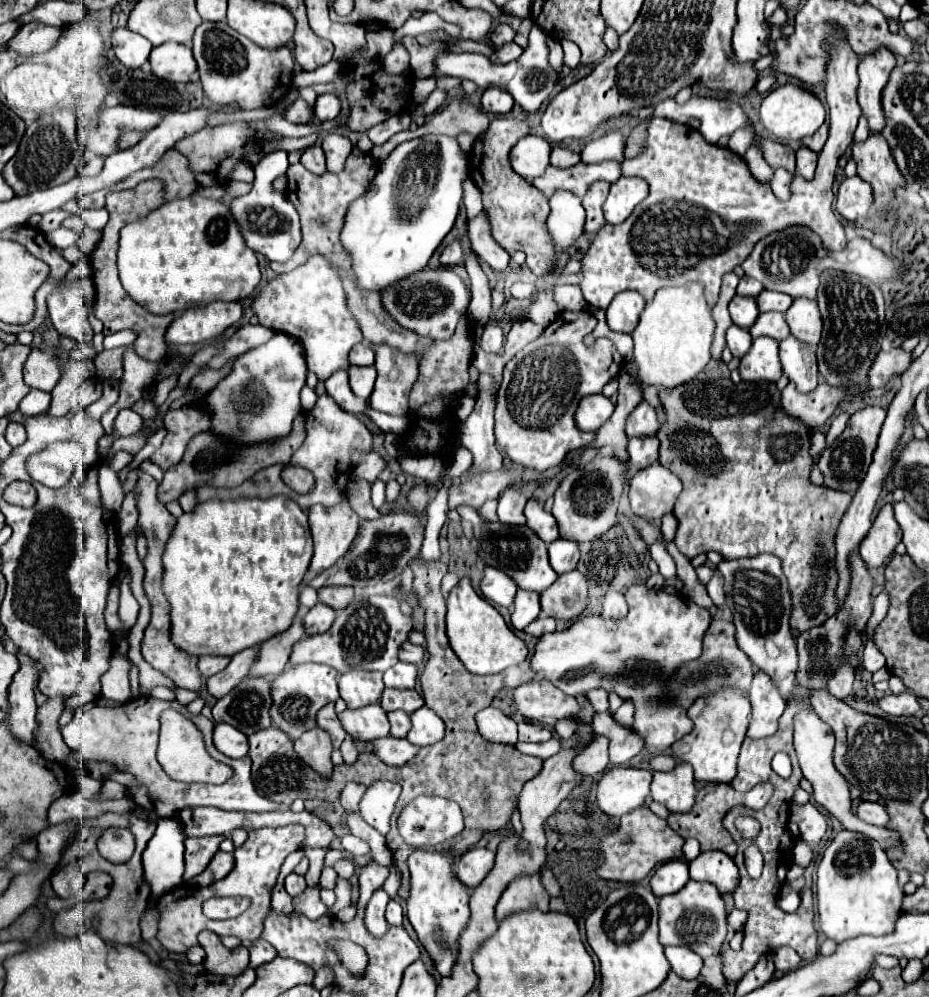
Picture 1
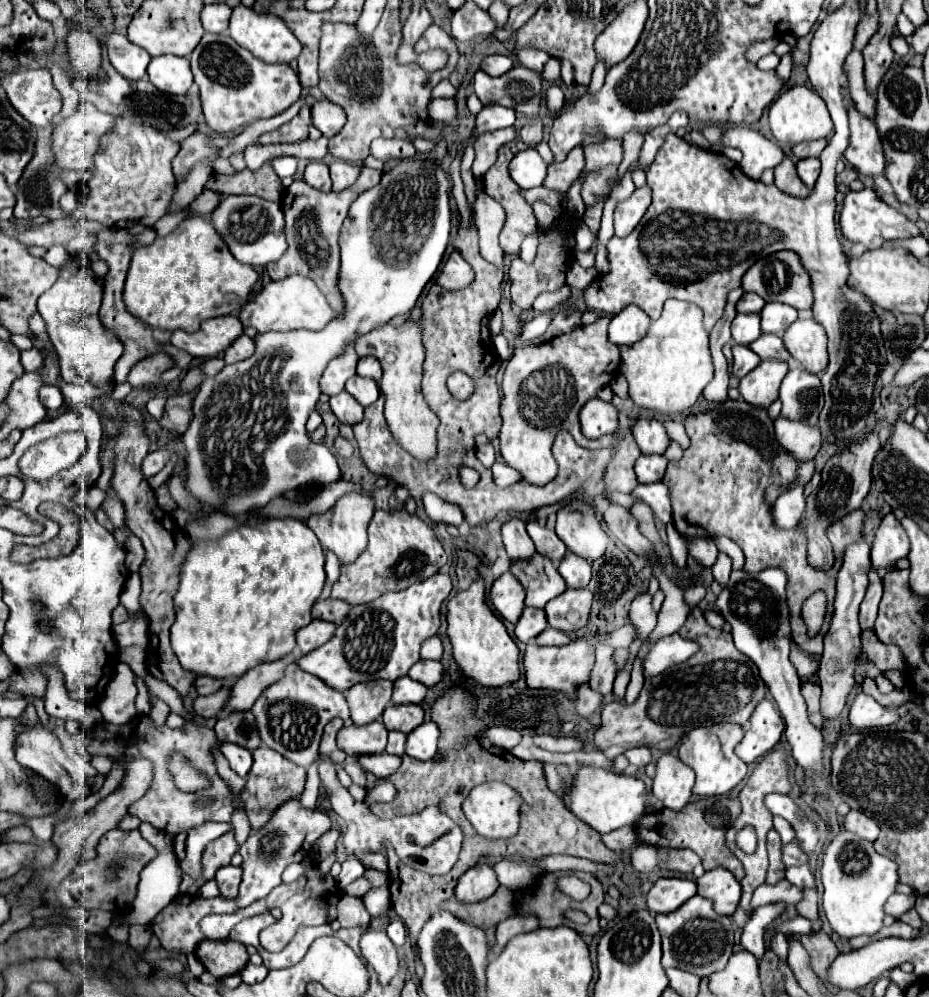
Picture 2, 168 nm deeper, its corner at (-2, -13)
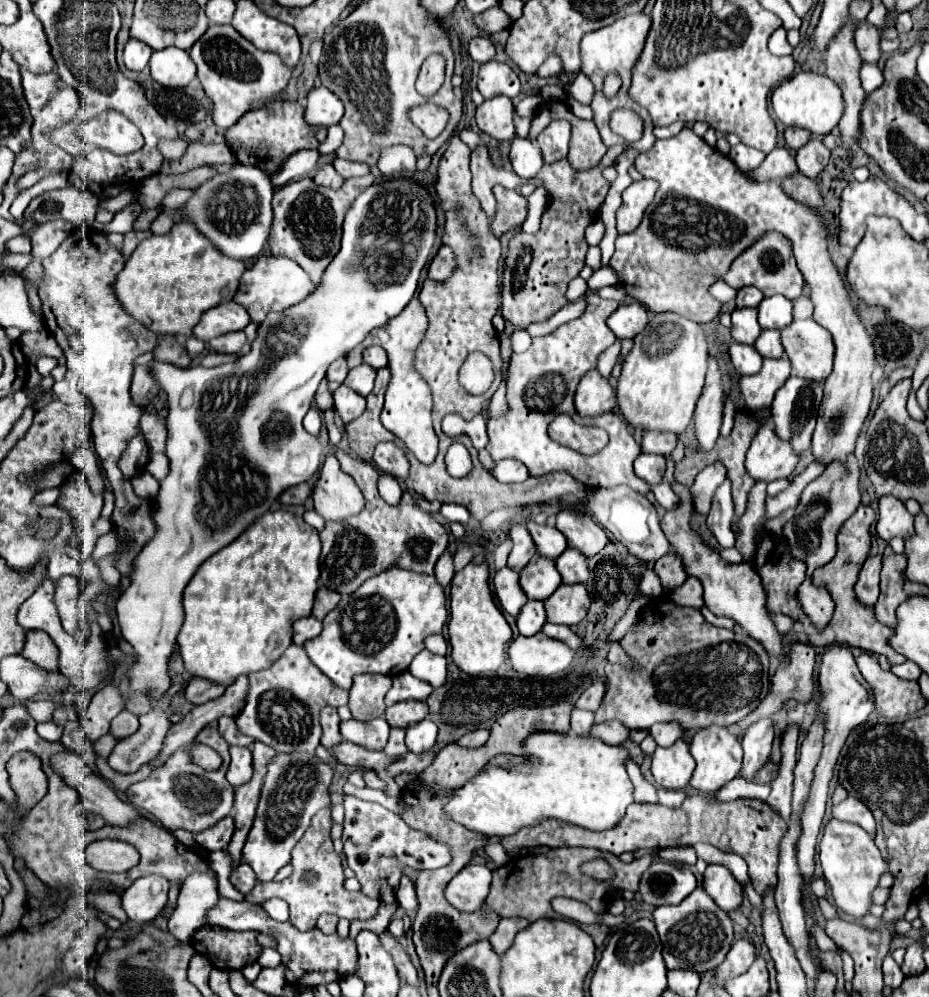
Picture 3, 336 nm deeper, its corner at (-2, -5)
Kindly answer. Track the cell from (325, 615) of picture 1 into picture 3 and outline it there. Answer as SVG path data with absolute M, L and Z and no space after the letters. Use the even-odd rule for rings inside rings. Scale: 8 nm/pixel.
M313 616L295 620L295 622L293 622L293 632L295 632L295 634L293 634L293 642L295 642L297 646L303 646L307 640L319 636L321 630L323 630L323 624L321 624L317 618L313 618Z

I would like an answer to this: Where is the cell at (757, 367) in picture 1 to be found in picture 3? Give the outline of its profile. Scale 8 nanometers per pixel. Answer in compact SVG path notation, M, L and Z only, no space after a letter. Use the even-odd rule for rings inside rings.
M787 356L783 358L765 358L763 368L757 374L739 378L739 390L745 398L745 406L749 410L763 410L773 402L775 392L783 386L783 382L791 374L791 362Z

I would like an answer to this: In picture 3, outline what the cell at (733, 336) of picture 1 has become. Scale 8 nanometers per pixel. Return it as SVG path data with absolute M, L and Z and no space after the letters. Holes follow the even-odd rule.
M731 342L729 344L729 356L731 362L737 370L739 376L747 376L747 374L755 374L761 368L763 358L759 356L755 346L747 346L747 344L739 344L739 342Z

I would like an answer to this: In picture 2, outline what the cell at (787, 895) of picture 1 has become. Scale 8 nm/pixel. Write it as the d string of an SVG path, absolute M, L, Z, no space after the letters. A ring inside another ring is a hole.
M795 916L795 918L791 918L791 920L783 922L783 924L777 924L775 928L777 930L783 930L785 934L789 934L789 932L795 932L795 934L811 934L811 922L807 918L803 918L803 916Z

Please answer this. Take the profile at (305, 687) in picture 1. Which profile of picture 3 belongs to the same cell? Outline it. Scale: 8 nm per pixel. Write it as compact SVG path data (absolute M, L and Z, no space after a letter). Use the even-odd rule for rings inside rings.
M291 644L271 668L249 674L249 694L245 708L237 716L237 726L243 734L265 742L277 752L315 752L321 738L321 708L347 704L347 694L347 690L337 688L319 668L315 668L315 664L311 664L303 646Z

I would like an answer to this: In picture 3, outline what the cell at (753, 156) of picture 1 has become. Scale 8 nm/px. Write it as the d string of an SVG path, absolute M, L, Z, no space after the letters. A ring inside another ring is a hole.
M773 148L771 152L769 152L769 163L767 163L767 155L765 160L761 163L759 168L757 168L753 172L746 173L757 173L757 178L753 178L753 180L783 180L783 176L791 176L791 174L795 174L797 172L797 164L795 164L795 156L787 150L787 148Z

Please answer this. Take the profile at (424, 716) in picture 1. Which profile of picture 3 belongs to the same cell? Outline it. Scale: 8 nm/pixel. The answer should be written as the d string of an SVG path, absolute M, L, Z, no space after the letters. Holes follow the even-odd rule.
M425 718L425 720L421 720L417 724L411 724L407 728L405 744L407 744L409 752L421 754L435 744L435 738L437 738L437 726L429 718Z

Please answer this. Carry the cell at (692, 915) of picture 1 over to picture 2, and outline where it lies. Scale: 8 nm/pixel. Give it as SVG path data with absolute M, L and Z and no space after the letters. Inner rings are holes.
M693 896L683 908L679 908L679 912L657 914L655 920L663 940L663 968L679 968L703 978L727 966L727 960L733 954L731 918L717 914L707 898Z

